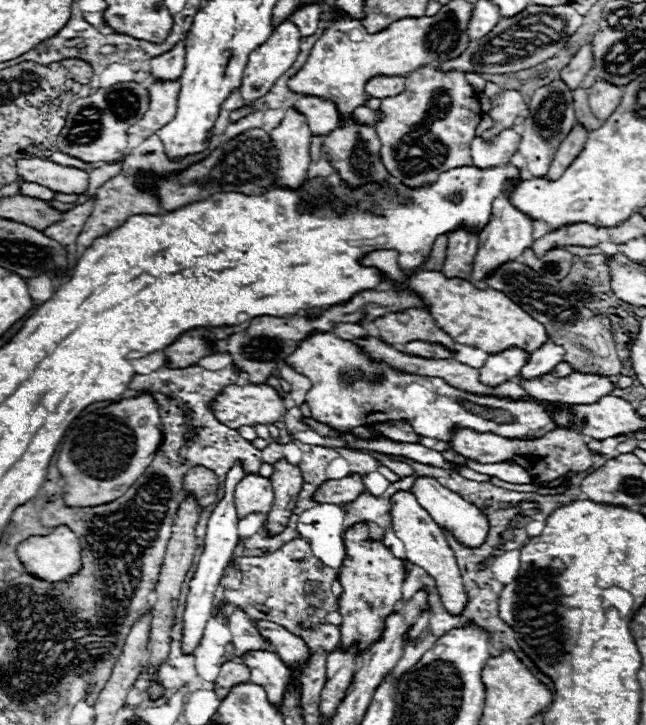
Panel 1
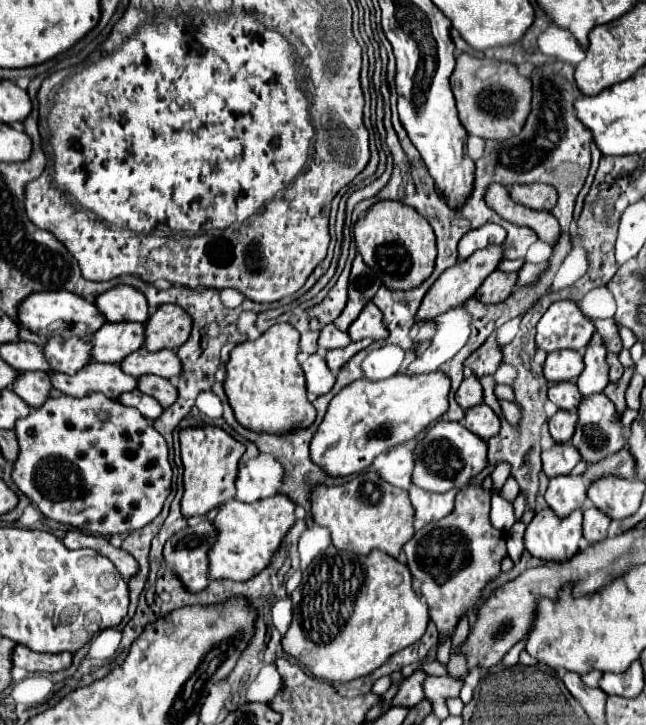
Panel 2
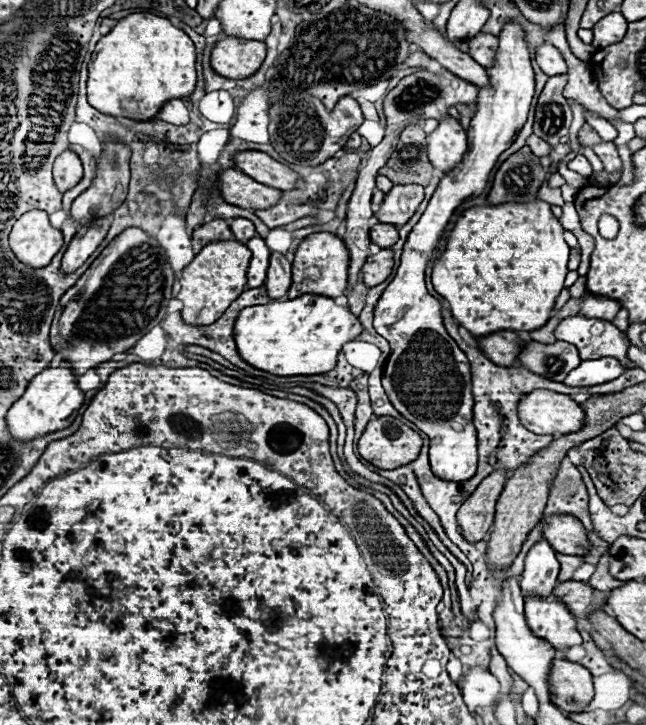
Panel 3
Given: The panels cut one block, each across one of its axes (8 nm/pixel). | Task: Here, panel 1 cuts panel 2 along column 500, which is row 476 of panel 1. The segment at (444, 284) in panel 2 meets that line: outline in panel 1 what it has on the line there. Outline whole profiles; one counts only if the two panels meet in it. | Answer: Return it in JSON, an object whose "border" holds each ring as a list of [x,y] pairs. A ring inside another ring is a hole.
{"border":[[[250,474],[250,476],[242,478],[236,486],[234,502],[236,502],[234,506],[236,506],[238,518],[244,518],[246,514],[252,514],[252,512],[268,514],[272,508],[272,502],[274,502],[274,492],[272,492],[270,480],[258,476],[258,474]]]}

